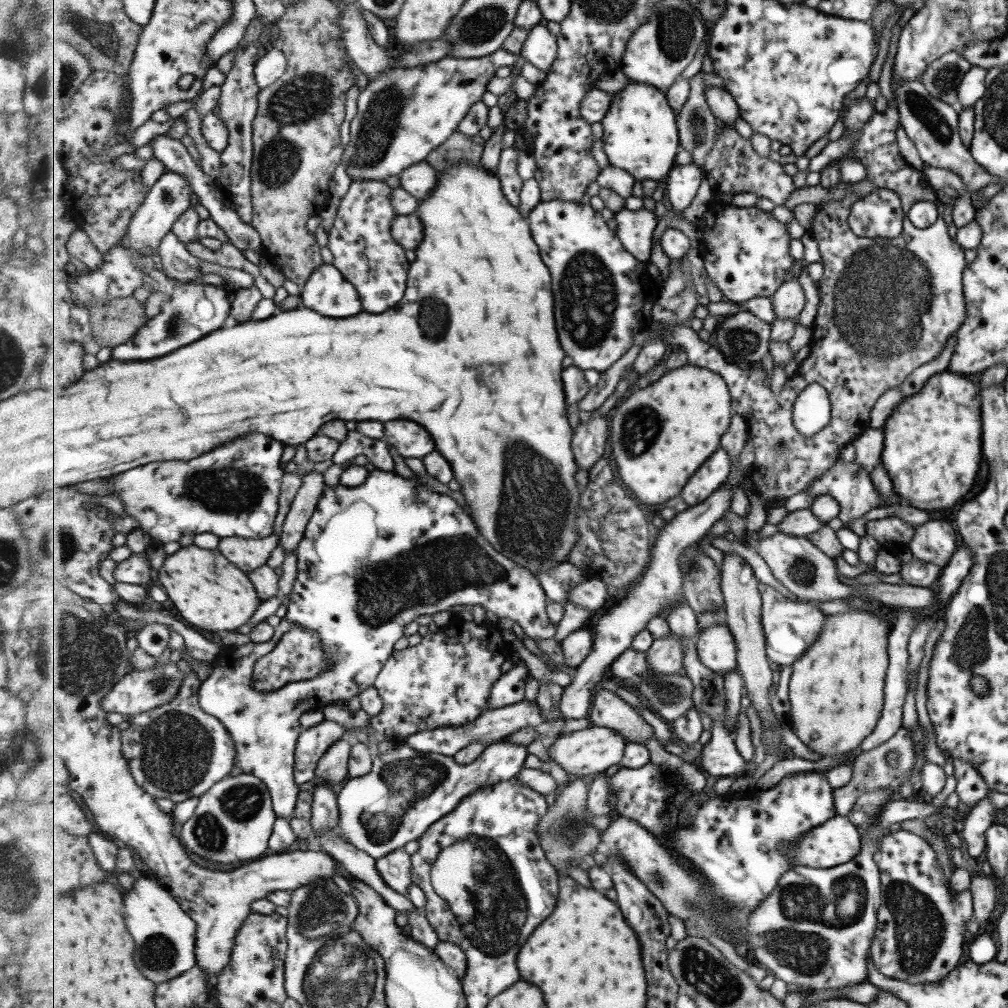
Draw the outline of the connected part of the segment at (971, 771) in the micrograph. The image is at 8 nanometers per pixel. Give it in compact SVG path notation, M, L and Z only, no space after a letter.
M960 758L953 759L951 764L953 766L952 775L956 780L954 793L957 794L959 803L971 808L986 796L982 778L971 764Z

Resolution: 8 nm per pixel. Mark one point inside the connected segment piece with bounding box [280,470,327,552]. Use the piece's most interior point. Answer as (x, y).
(314, 484)

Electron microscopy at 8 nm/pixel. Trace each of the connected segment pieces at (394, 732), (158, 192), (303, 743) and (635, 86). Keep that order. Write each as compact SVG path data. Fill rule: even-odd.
M475 623L475 634L473 634L473 646L461 646L459 642L461 642L461 630L460 627L454 626L443 626L439 628L435 633L427 632L421 639L421 642L418 645L409 646L405 650L396 651L394 656L391 656L391 659L386 663L386 667L383 668L383 671L379 673L378 679L376 680L375 686L378 688L378 691L381 693L384 707L383 710L375 717L371 718L371 726L381 734L385 736L390 736L395 739L403 739L407 740L411 735L416 735L421 731L432 731L441 727L463 727L468 724L474 723L484 712L490 708L490 698L492 697L492 688L494 684L498 682L499 679L502 678L503 670L501 670L501 666L503 666L503 662L505 660L510 660L511 655L515 652L513 651L513 646L509 644L509 642L505 642L503 636L501 636L501 631L499 627L493 628L493 626L489 626L489 628L483 628L483 626L477 626Z
M167 170L161 175L160 181L153 186L144 204L135 213L130 222L128 236L122 242L128 249L135 249L140 255L157 253L157 246L165 238L167 232L173 231L174 224L190 210L193 204L193 188L184 175Z
M325 719L313 728L302 729L296 748L296 763L294 775L297 784L311 782L317 777L318 762L338 740L348 736L343 725Z
M631 81L622 90L613 94L613 104L603 126L604 152L614 168L627 170L636 181L662 181L674 170L677 152L681 150L678 116L671 108L664 91L649 84Z

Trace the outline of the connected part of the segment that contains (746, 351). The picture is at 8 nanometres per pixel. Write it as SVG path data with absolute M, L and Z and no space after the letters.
M741 309L734 315L726 316L723 324L716 331L717 346L726 353L727 360L741 365L745 369L752 368L763 360L763 356L770 352L770 338L773 325L769 322L760 320L755 313Z

